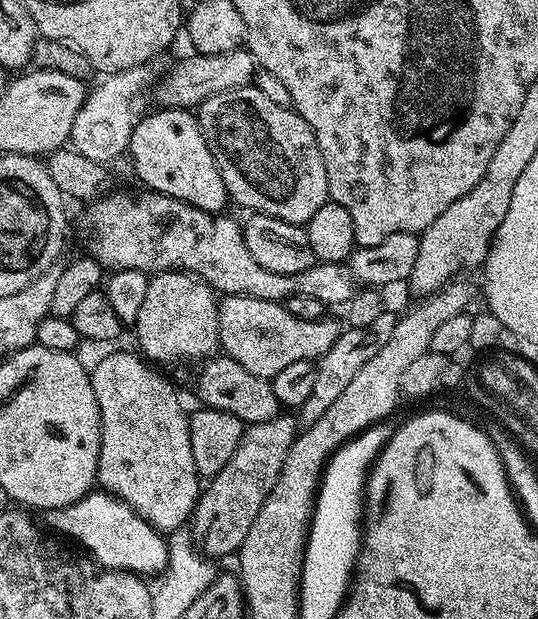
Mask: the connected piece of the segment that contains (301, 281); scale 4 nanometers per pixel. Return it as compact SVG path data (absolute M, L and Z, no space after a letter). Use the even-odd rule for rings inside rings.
M111 190L105 196L99 197L89 205L90 220L94 223L94 230L90 234L89 255L93 256L103 269L140 270L147 274L159 272L173 272L181 270L192 272L195 276L210 285L215 293L222 296L251 296L265 300L285 302L292 294L312 294L312 298L320 298L320 302L327 306L344 306L354 297L356 281L350 274L346 264L323 264L315 262L311 268L300 274L285 276L272 274L272 270L264 270L242 237L239 221L229 220L226 214L205 212L188 202L180 202L171 196L159 192L141 190L142 192L118 192Z

